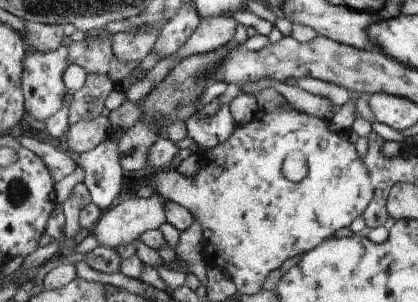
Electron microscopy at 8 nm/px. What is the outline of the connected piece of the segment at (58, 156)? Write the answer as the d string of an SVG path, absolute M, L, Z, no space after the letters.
M21 135L21 137L17 137L17 141L45 161L55 183L61 183L65 177L75 173L75 169L79 167L69 155L63 153L63 149L55 149L49 143L39 143L39 139L35 139L35 137L23 137Z

